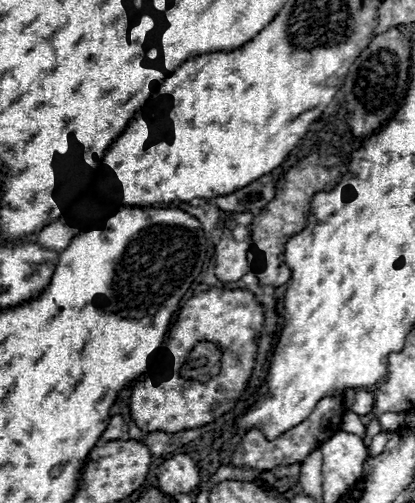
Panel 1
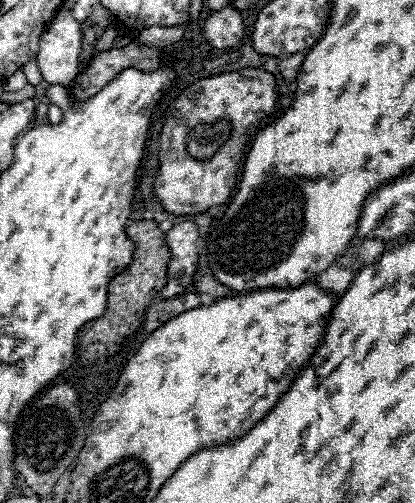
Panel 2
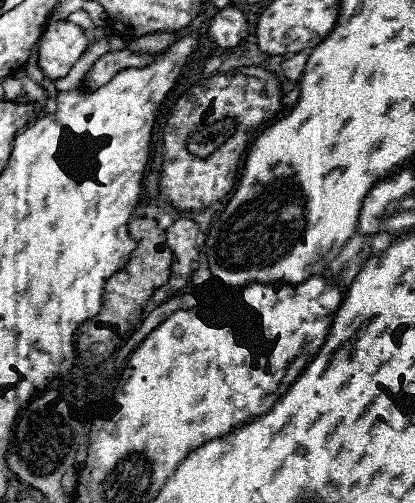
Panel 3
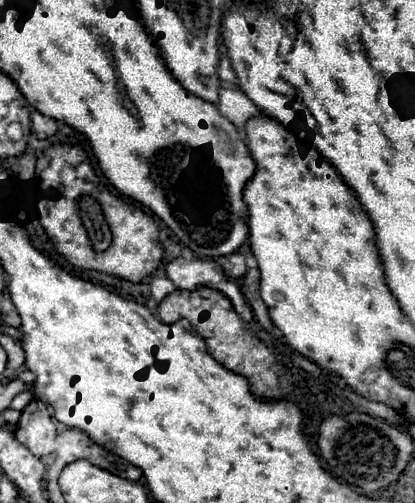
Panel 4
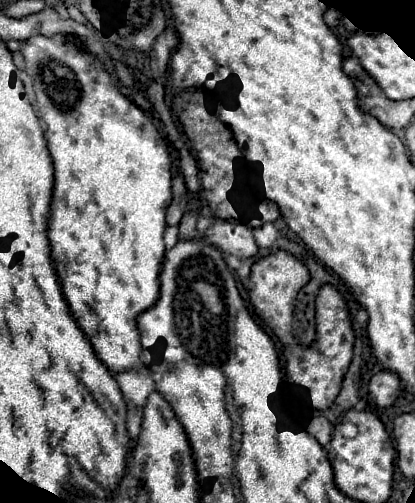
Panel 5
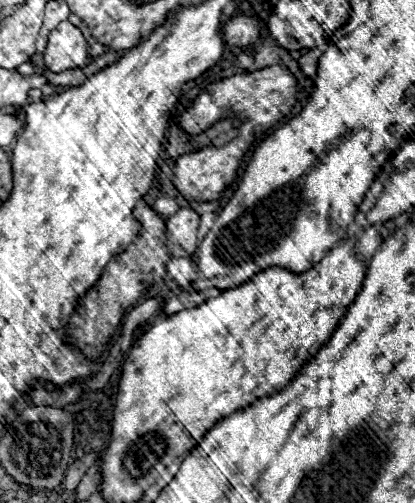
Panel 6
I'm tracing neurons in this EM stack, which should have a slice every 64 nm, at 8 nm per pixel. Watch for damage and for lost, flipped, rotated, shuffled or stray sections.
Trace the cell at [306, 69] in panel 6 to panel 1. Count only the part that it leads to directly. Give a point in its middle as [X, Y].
[115, 428]

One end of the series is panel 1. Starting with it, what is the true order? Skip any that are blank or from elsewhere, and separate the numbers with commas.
1, 2, 3, 4, 5, 6

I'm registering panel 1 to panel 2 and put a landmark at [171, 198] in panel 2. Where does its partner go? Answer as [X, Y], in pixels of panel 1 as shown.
[240, 308]

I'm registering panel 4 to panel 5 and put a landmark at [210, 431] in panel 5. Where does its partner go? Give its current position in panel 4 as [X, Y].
[147, 83]

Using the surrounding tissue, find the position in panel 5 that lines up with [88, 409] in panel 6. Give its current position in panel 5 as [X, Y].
[132, 69]

